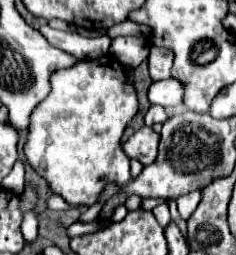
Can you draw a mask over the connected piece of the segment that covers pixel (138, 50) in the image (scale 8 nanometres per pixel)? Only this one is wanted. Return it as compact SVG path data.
M118 36L112 40L110 52L128 68L134 70L142 60L148 58L150 46L146 44L146 40L136 38L136 36Z

